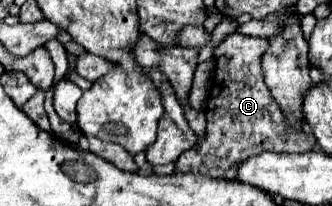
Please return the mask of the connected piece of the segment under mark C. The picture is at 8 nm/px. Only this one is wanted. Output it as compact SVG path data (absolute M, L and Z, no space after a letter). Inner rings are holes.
M228 34L214 46L216 82L220 86L220 98L210 98L206 104L206 136L196 140L192 150L186 150L178 162L176 172L204 174L210 178L236 178L236 166L260 152L310 152L316 138L304 132L296 132L284 124L280 106L272 100L260 68L260 56L268 48L266 38L254 38L244 34Z

